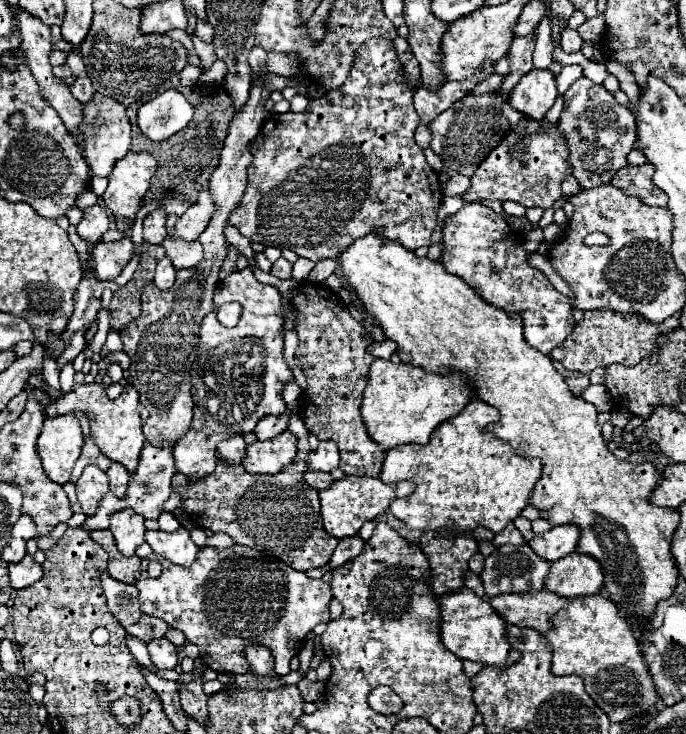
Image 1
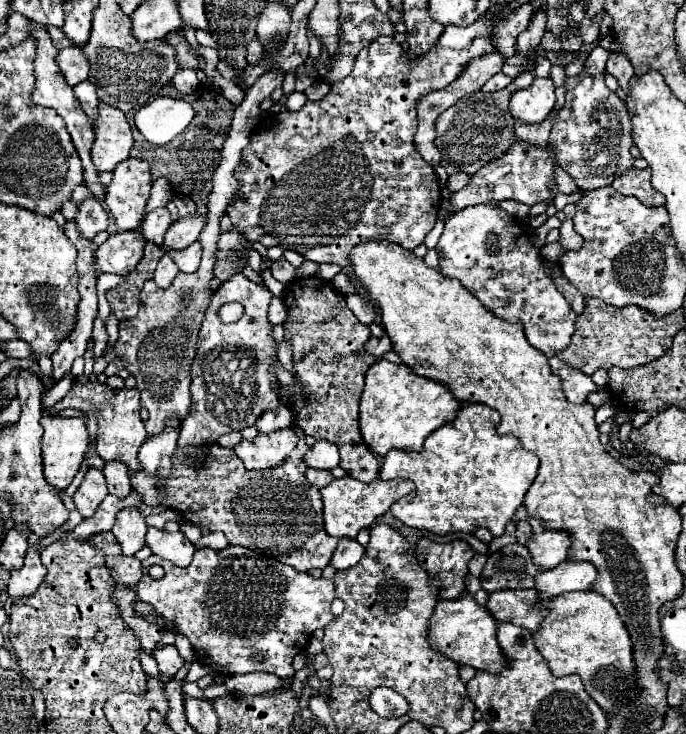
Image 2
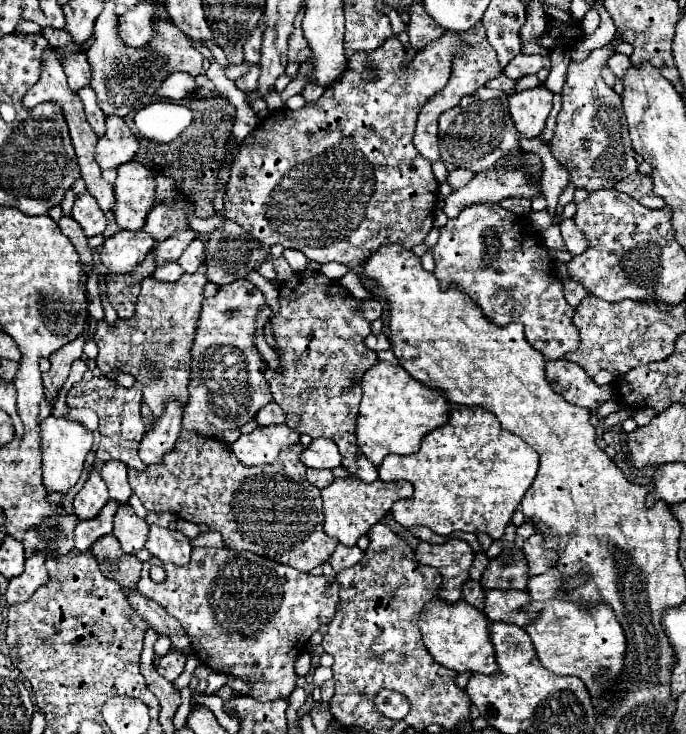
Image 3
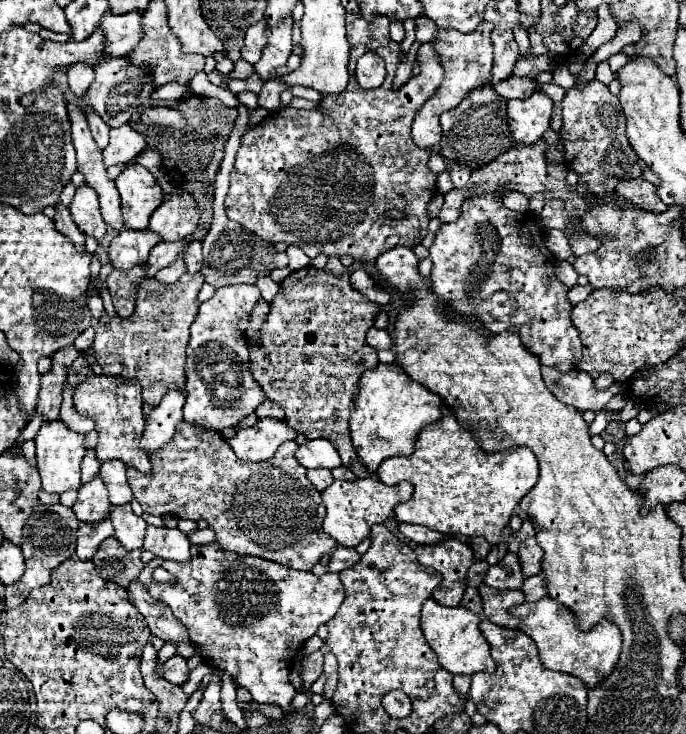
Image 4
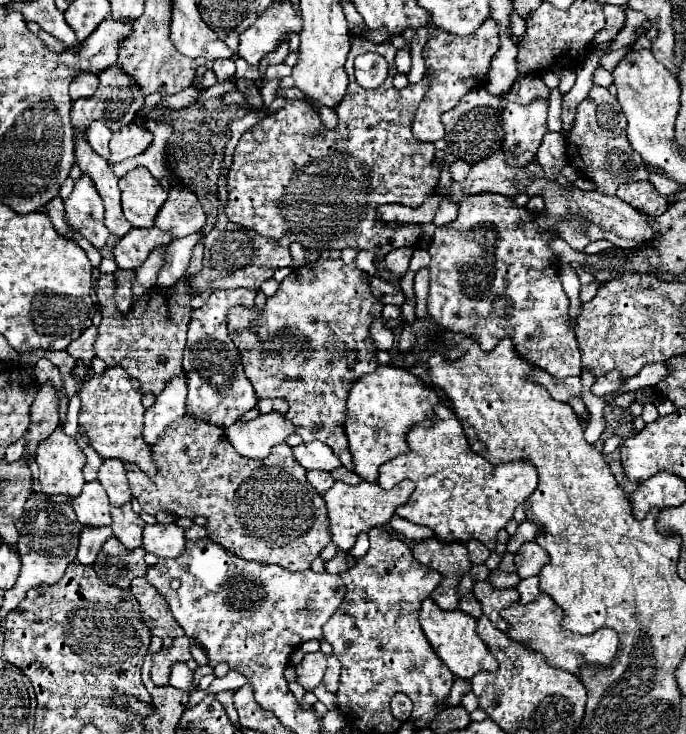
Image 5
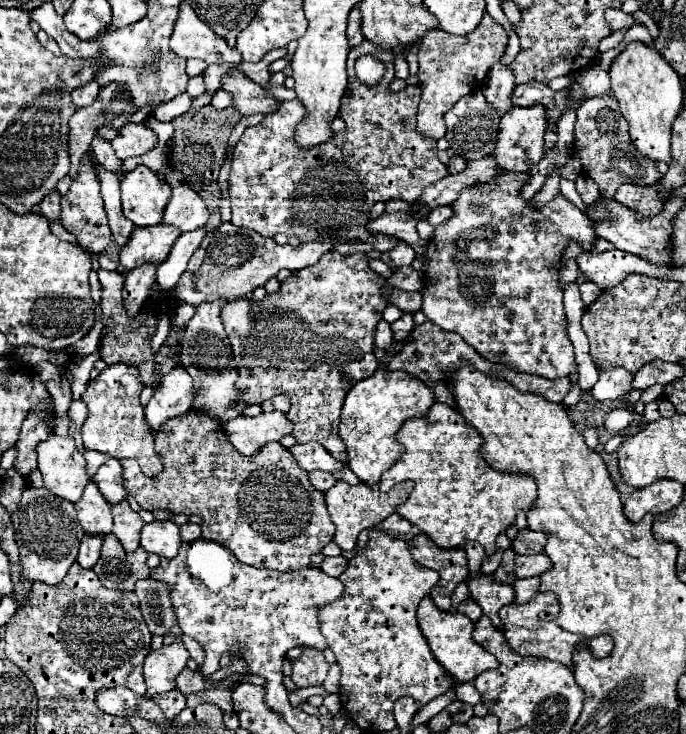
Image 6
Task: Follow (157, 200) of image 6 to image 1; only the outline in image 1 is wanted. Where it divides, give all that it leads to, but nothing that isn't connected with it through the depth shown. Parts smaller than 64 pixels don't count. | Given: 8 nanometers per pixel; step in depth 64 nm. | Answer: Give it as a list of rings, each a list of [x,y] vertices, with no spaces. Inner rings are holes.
[[[126,154],[114,164],[106,192],[102,194],[104,204],[112,210],[120,232],[128,232],[134,224],[136,212],[150,188],[150,178],[156,172],[156,162],[150,154]]]

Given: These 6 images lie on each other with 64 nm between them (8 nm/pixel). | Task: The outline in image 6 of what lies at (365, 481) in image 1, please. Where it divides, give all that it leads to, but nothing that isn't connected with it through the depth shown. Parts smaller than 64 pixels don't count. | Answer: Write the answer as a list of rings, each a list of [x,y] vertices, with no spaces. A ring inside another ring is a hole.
[[[336,482],[328,492],[326,492],[326,506],[328,506],[328,514],[332,518],[332,522],[336,524],[336,534],[334,534],[334,542],[342,548],[342,550],[354,550],[356,546],[356,538],[362,530],[376,526],[378,522],[382,522],[384,518],[388,518],[392,512],[396,512],[396,508],[406,502],[406,498],[410,496],[414,484],[412,482],[402,482],[396,484],[390,492],[380,492],[378,486],[368,486],[368,484],[356,484],[350,486],[346,482]]]

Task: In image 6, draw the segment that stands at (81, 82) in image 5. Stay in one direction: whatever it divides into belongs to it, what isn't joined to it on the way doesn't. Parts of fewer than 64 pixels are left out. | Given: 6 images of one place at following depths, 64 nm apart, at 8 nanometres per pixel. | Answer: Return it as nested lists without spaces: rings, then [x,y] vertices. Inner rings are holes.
[[[92,80],[92,82],[88,82],[86,86],[82,86],[82,88],[78,88],[78,90],[72,92],[72,102],[74,102],[78,108],[90,106],[90,104],[94,102],[98,90],[100,90],[100,86],[96,84],[96,80]]]

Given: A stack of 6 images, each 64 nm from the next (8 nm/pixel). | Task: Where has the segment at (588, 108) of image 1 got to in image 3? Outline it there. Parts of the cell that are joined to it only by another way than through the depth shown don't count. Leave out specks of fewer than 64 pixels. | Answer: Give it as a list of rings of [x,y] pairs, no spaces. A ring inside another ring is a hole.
[[[616,36],[612,44],[593,50],[583,62],[568,66],[566,84],[562,90],[562,110],[550,142],[554,158],[570,172],[570,180],[588,192],[612,188],[618,180],[638,170],[626,116],[622,112],[622,100],[610,86],[604,84],[600,76],[602,66],[607,64],[608,58],[614,54],[614,46],[620,42],[624,42],[622,36]]]

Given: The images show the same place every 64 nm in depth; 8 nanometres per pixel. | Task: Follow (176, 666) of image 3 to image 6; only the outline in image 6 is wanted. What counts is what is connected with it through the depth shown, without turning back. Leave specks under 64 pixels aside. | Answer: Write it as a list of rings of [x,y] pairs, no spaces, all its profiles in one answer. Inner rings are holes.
[[[182,670],[182,674],[176,678],[176,688],[184,694],[190,694],[190,692],[200,692],[206,688],[206,682],[204,682],[204,676],[202,672],[192,672],[192,670]]]

